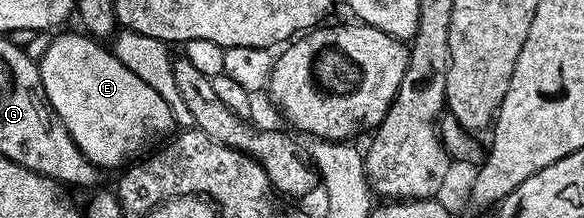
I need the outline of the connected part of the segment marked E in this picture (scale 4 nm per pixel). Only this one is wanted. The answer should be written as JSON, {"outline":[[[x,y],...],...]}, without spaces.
{"outline":[[[80,31],[64,32],[50,39],[39,56],[45,100],[89,161],[101,170],[120,169],[174,131],[171,106],[143,78],[131,74],[104,43]]]}

